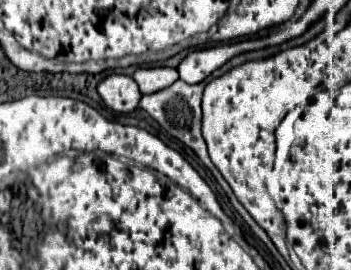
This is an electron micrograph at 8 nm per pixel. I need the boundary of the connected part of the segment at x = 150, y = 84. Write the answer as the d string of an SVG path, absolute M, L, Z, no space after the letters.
M161 66L161 68L137 68L133 74L133 80L139 84L141 94L151 94L157 90L163 90L165 86L171 86L179 78L175 68Z

